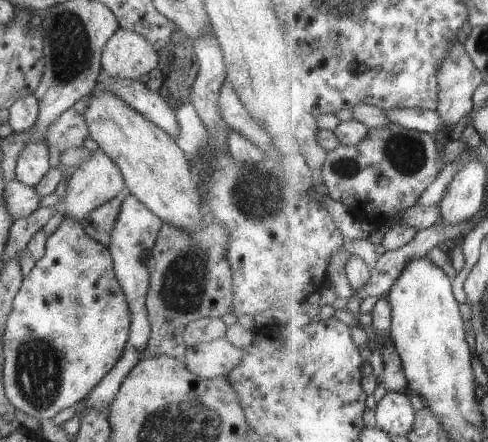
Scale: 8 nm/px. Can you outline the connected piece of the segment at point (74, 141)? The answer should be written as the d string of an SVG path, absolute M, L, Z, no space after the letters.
M71 108L64 111L57 121L48 127L45 141L47 145L58 147L60 152L64 152L67 148L80 148L88 136L85 118Z

